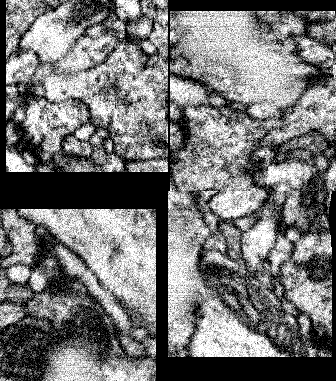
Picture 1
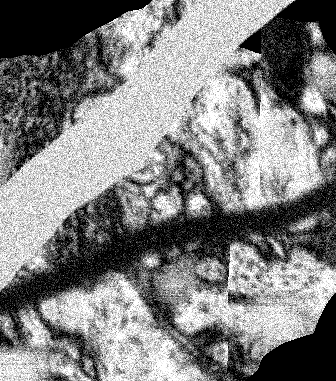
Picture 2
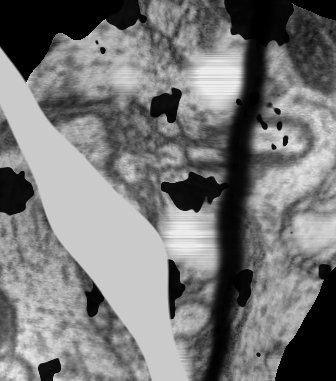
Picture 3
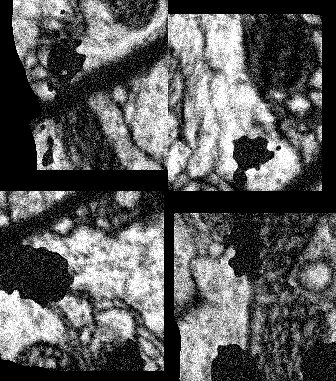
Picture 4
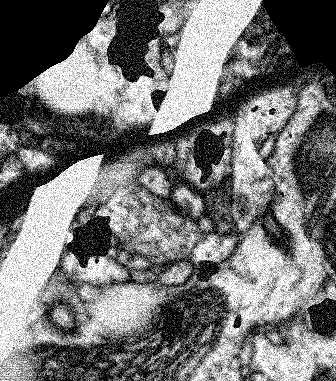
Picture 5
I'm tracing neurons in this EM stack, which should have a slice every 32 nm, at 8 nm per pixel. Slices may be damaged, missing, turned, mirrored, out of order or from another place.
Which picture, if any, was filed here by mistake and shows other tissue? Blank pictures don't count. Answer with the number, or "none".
1

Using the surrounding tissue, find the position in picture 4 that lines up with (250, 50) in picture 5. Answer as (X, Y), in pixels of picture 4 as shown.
(99, 344)

